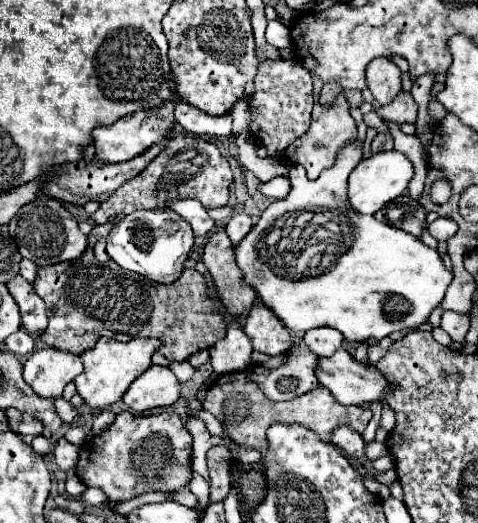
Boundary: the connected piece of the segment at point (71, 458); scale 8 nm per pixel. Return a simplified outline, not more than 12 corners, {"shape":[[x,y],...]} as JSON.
{"shape":[[65,437],[57,441],[53,455],[61,471],[75,468],[79,445]]}

